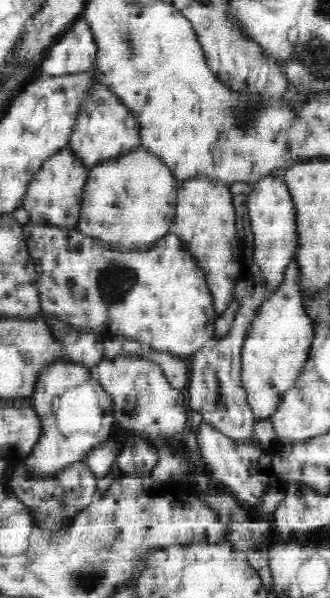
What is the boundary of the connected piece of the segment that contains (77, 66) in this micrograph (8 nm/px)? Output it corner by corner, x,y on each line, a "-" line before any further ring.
79,18
78,22
72,26
72,30
66,31
66,34
63,35
64,38
56,46
51,46
52,50
50,50
48,58
42,62
42,66
37,66
37,68
42,68
41,74
60,76
91,72
96,60
96,41
93,39
89,25
82,18

